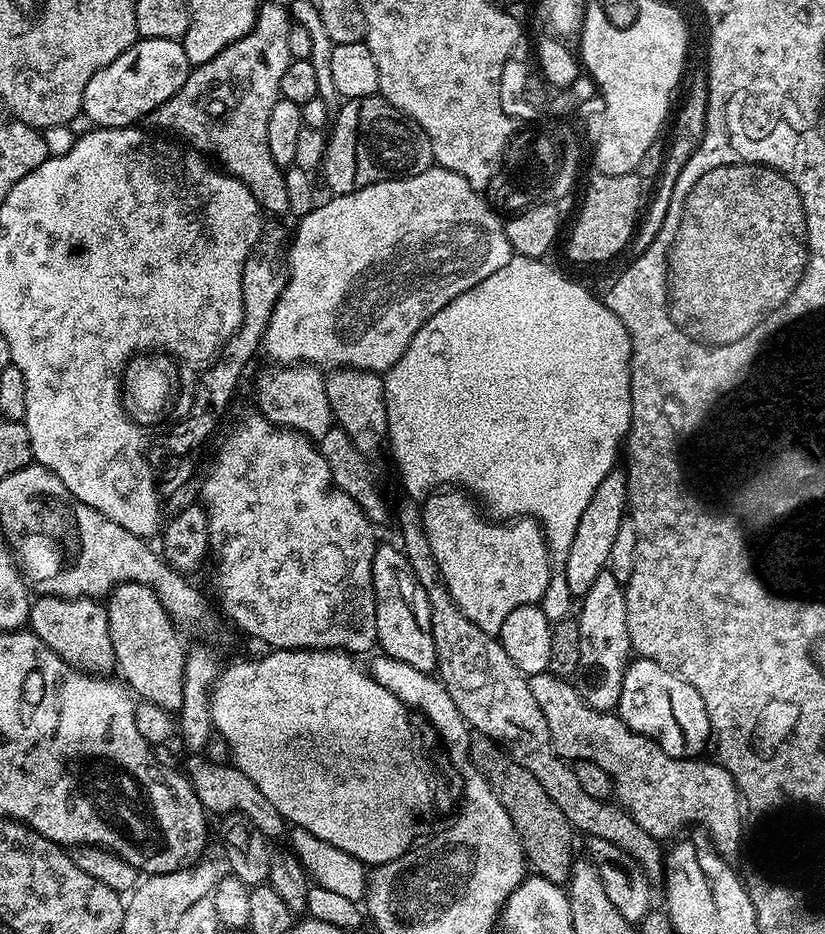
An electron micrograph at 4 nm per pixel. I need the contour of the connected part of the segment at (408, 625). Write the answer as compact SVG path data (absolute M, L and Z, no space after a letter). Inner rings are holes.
M377 543L374 562L372 563L372 581L376 595L376 642L379 651L390 658L398 658L402 662L414 666L414 670L435 673L436 651L434 650L434 634L432 633L431 602L426 598L426 590L422 590L418 578L414 578L414 570L399 547L392 544Z

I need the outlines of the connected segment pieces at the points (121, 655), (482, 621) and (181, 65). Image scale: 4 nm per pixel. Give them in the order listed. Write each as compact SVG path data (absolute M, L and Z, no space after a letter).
M138 582L119 584L108 593L106 607L110 622L110 642L114 646L116 659L115 671L119 679L140 700L154 702L154 706L166 712L179 713L182 706L186 644L180 641L181 633L166 614L156 592Z
M437 490L423 497L420 520L424 524L430 550L434 550L434 558L438 558L438 570L442 570L450 598L454 598L458 610L462 610L462 614L466 614L466 618L470 618L478 630L496 636L502 630L502 622L506 622L507 616L515 608L539 604L546 594L554 565L548 551L548 542L544 538L544 529L537 521L531 518L512 518L507 522L497 522L471 502L467 491Z
M166 38L137 39L131 44L110 66L98 70L90 82L86 82L86 94L84 95L83 115L89 116L91 122L97 128L127 128L140 122L140 119L151 117L152 112L162 102L166 102L179 90L182 82L186 82L190 65L186 58L186 50L180 40L167 40Z

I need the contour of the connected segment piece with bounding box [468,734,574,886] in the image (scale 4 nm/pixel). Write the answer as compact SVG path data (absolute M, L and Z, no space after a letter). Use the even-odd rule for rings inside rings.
M473 735L468 745L468 754L474 767L482 773L486 782L490 782L490 790L498 794L498 802L502 802L506 814L510 814L531 871L555 884L567 885L574 859L574 829L566 814L562 814L562 810L554 806L554 798L550 798L546 790L542 790L542 782L538 782L538 778L534 778L530 770L518 766L518 762L514 762L489 736Z

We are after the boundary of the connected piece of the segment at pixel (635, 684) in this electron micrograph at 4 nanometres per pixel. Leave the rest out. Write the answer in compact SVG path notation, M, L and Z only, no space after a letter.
M636 658L624 669L622 694L618 698L615 711L630 730L650 738L666 754L681 758L696 758L704 747L709 747L712 727L702 702L702 694L682 682L670 670L658 666L658 662Z

